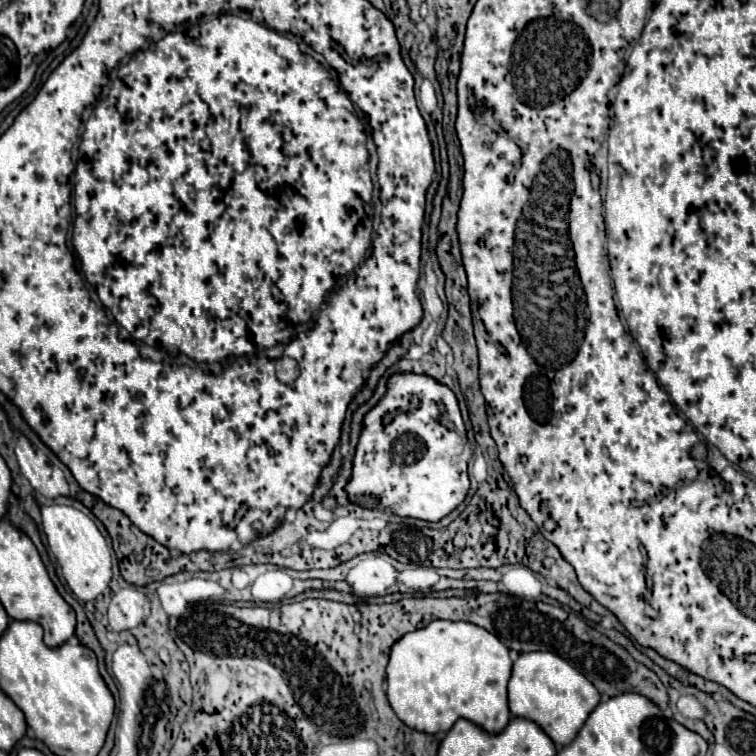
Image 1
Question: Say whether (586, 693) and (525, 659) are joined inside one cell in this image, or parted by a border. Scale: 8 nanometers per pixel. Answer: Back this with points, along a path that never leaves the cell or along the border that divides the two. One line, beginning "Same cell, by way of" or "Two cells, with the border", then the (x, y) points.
Same cell, by way of (571, 682)

